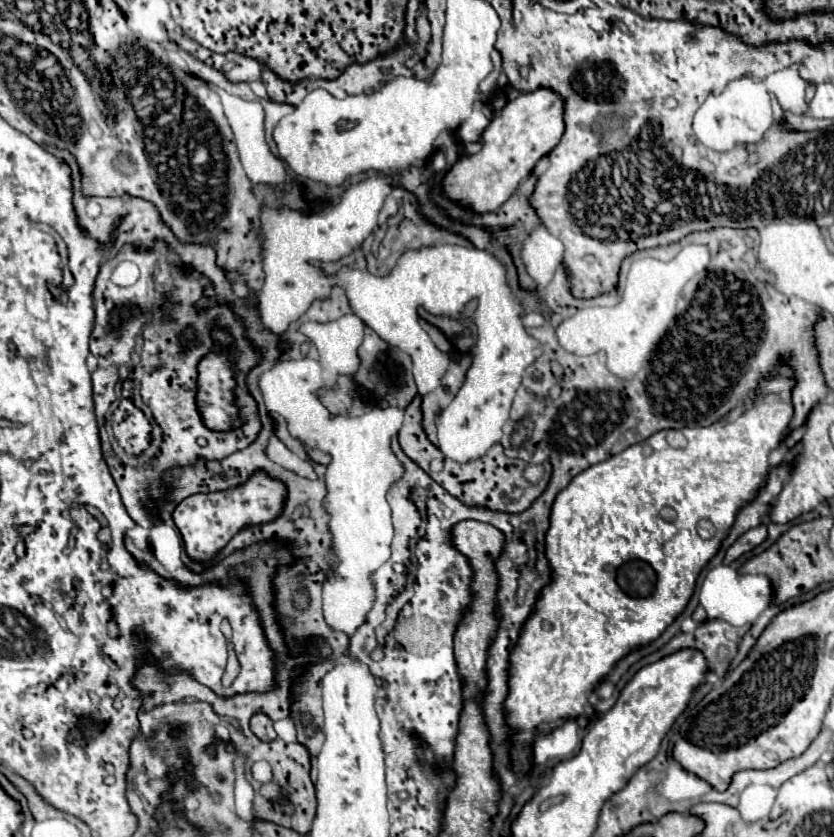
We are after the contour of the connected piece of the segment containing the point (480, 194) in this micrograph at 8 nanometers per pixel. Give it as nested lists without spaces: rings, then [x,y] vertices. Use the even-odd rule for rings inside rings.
[[[539,87],[509,101],[501,115],[493,117],[493,121],[485,129],[481,137],[483,149],[477,155],[461,157],[445,175],[445,193],[463,205],[469,205],[477,213],[495,211],[497,207],[501,207],[521,185],[521,181],[531,175],[537,161],[561,141],[565,131],[563,113],[563,97],[549,87]]]

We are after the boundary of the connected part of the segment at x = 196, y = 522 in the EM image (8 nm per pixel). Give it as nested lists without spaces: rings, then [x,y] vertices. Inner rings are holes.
[[[259,469],[243,485],[237,485],[233,489],[215,493],[197,493],[193,497],[187,497],[183,503],[177,505],[173,519],[185,541],[189,557],[205,561],[211,559],[219,549],[223,549],[227,541],[245,527],[275,521],[283,513],[285,501],[287,501],[287,485],[271,477],[267,471]]]

